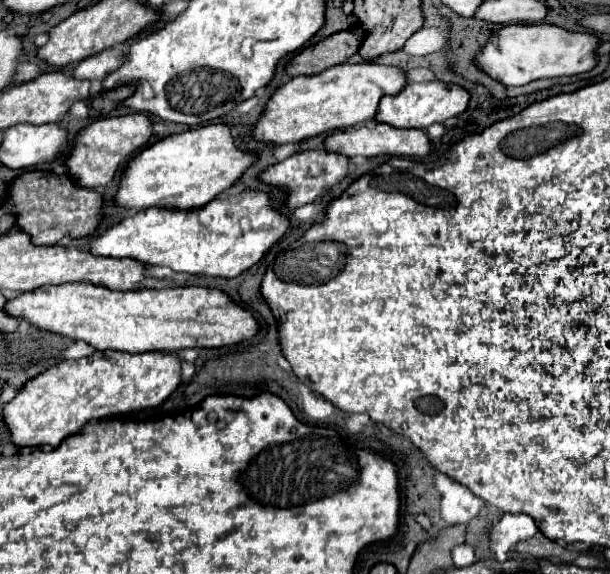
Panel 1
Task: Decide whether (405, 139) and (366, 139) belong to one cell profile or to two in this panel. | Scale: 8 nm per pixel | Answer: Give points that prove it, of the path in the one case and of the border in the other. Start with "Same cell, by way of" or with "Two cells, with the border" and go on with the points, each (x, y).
Same cell, by way of (386, 142)

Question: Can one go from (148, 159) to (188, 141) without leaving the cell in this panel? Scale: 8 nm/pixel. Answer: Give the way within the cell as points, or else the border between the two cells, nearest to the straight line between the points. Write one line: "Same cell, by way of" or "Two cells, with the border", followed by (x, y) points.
Same cell, by way of (167, 152)

